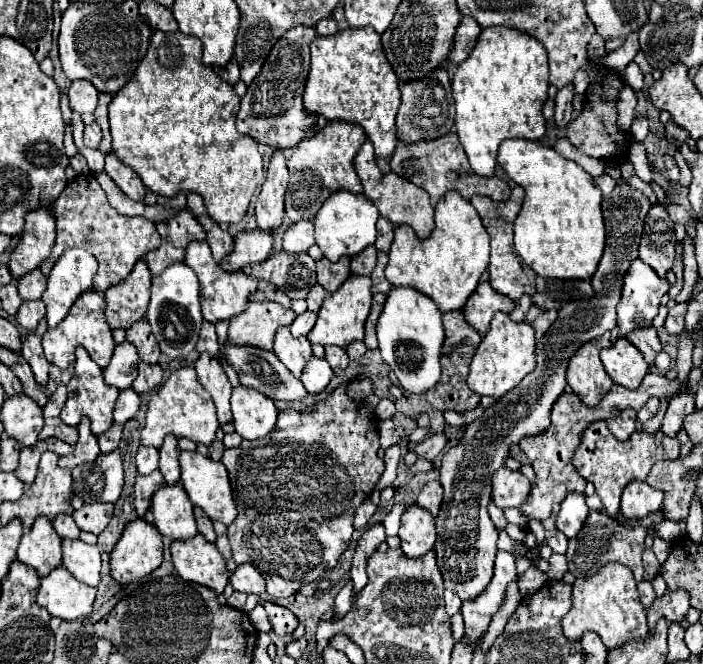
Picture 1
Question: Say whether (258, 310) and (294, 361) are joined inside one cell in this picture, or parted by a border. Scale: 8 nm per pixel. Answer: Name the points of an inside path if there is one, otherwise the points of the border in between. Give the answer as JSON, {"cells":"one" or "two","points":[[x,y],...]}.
{"cells":"two","points":[[273,350],[274,338],[277,329],[282,326],[290,326]]}

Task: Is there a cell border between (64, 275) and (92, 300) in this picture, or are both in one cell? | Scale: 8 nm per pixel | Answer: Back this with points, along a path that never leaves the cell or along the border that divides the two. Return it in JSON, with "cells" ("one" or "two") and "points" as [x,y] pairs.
{"cells":"two","points":[[48,328],[54,329],[57,327],[68,315],[69,309],[73,306],[73,303],[76,303],[77,297],[84,294],[85,291],[94,288]]}

